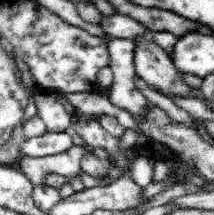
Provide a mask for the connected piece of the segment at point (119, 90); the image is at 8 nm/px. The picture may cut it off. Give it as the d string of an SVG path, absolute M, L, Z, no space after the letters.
M110 38L107 42L110 64L114 72L111 85L111 102L128 111L133 117L146 113L150 105L135 83L133 63L135 41L131 39Z

